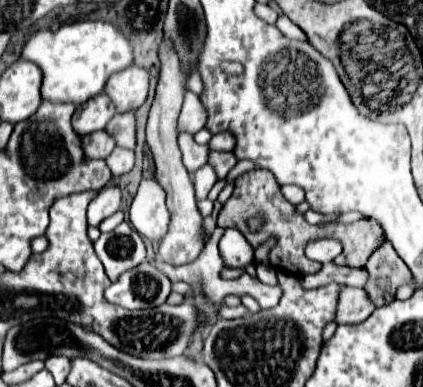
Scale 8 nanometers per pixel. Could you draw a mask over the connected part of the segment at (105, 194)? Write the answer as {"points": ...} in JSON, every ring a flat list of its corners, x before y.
{"points":[[119,187,101,189,87,207,88,225,97,227,105,217,113,215,117,209,121,209,121,191,119,191]]}

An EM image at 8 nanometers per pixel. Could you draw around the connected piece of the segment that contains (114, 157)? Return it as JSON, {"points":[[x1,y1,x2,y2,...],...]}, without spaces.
{"points":[[115,147,113,153,105,159,105,163,107,163,107,167,111,169,111,173,113,173,115,177,119,177,119,175,125,175,125,173,131,171,131,167,133,167,133,163,135,163,135,153,133,153,131,149]]}

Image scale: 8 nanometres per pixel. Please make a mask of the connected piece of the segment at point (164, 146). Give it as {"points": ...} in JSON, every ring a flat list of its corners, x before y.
{"points":[[163,37,161,45,159,45,159,61,161,61,161,73,159,73,155,99,153,99,153,105,149,111,149,119,147,119,147,143,151,147,155,167,157,167,155,179,167,193,167,209,171,213,171,223,159,245,157,255,161,261,165,261,169,265,185,265,185,263,195,261,199,257,199,253,203,251,205,231,203,231,203,217,197,209,193,183,181,161,181,151,177,147,177,117,181,111,185,85,183,85,183,73,179,71,181,69,179,55,169,37]]}

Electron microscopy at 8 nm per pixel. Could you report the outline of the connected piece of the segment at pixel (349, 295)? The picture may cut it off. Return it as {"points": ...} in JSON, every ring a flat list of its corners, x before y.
{"points":[[341,285,335,323,337,325,361,323,373,313,373,309,375,309,375,305,371,305,367,301,367,293,363,293,363,289]]}

